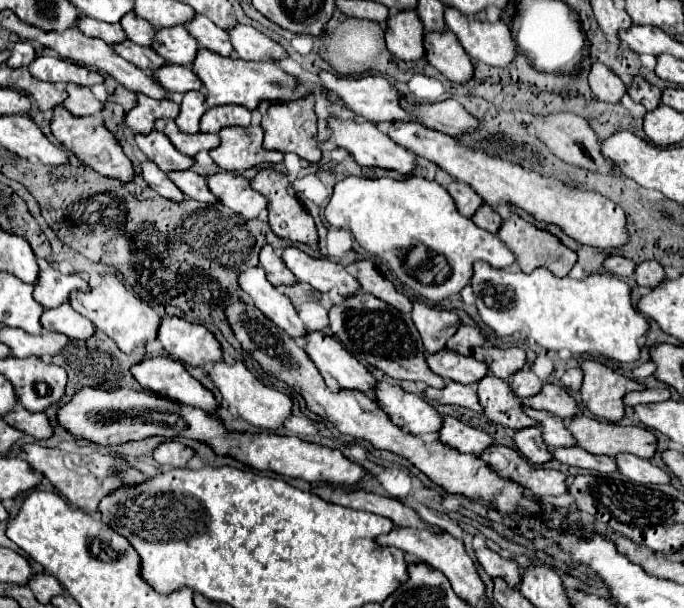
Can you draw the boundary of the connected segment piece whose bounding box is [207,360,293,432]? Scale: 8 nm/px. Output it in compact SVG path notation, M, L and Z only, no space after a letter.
M217 362L215 366L211 366L209 370L209 376L211 380L215 382L215 386L219 388L221 392L221 398L233 408L237 410L237 414L247 420L249 424L261 428L261 430L269 430L269 432L275 432L279 428L283 428L283 424L289 420L289 416L293 414L293 400L275 390L275 388L269 388L265 386L261 380L257 380L247 368L243 362L235 362L235 364L229 364L229 362Z

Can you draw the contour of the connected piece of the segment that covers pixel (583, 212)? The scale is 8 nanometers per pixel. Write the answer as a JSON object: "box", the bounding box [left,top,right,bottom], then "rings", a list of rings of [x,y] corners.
{"box":[387,120,627,248],"rings":[[[415,120],[389,122],[387,136],[393,142],[397,142],[399,146],[413,152],[415,156],[435,162],[439,168],[443,168],[453,178],[467,182],[489,206],[497,206],[499,202],[509,202],[511,206],[533,214],[537,220],[557,224],[571,238],[575,238],[577,242],[587,244],[587,246],[617,248],[617,246],[625,244],[625,240],[627,240],[625,212],[617,204],[613,204],[611,200],[607,200],[605,196],[601,196],[597,192],[569,188],[555,178],[547,178],[537,172],[525,170],[519,164],[511,164],[507,160],[487,156],[481,150],[459,146],[451,136],[431,130],[431,128],[425,128],[423,124],[419,124]]]}

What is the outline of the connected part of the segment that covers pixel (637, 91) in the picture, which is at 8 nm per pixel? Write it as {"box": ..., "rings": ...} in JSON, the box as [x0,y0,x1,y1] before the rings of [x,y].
{"box":[627,76,661,110],"rings":[[[635,76],[633,84],[627,88],[627,94],[643,104],[647,110],[655,110],[661,104],[661,90],[657,86],[651,86],[647,80],[643,80],[641,76]]]}

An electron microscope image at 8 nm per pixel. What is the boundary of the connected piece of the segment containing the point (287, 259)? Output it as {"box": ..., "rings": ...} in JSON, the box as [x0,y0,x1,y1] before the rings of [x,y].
{"box":[281,246,359,298],"rings":[[[285,246],[281,258],[299,282],[307,282],[319,292],[339,290],[339,296],[347,298],[359,290],[355,276],[337,262],[327,258],[313,258],[295,246]]]}

